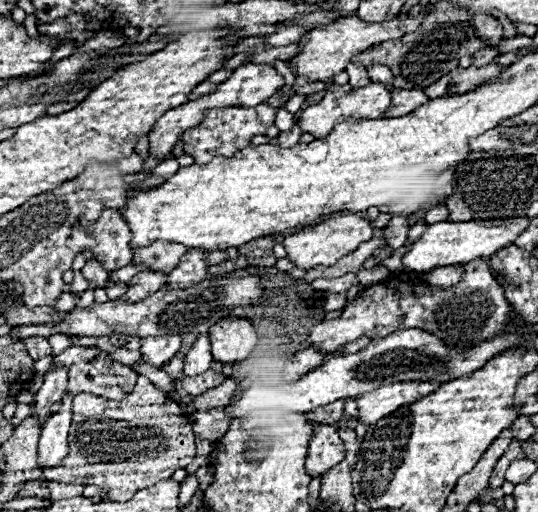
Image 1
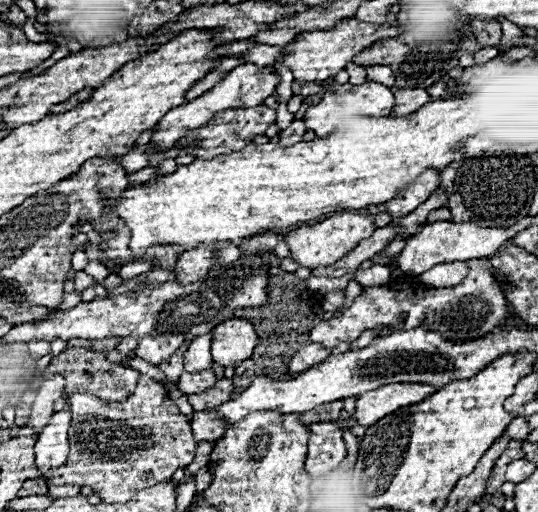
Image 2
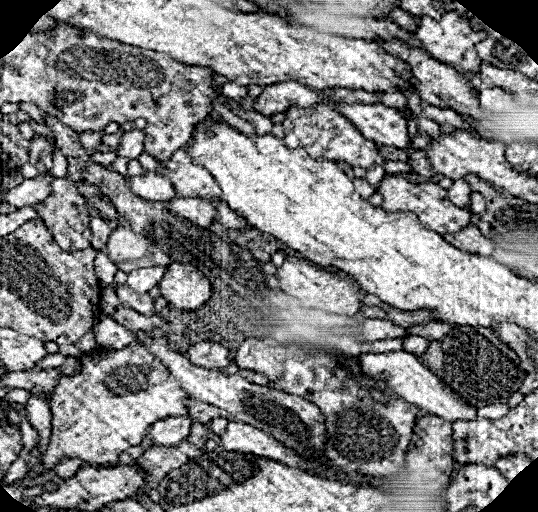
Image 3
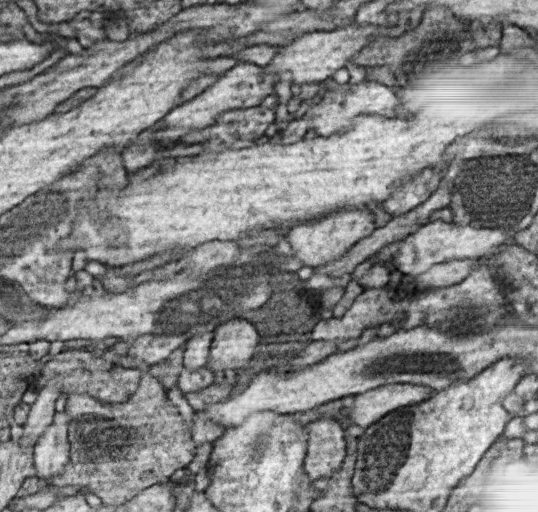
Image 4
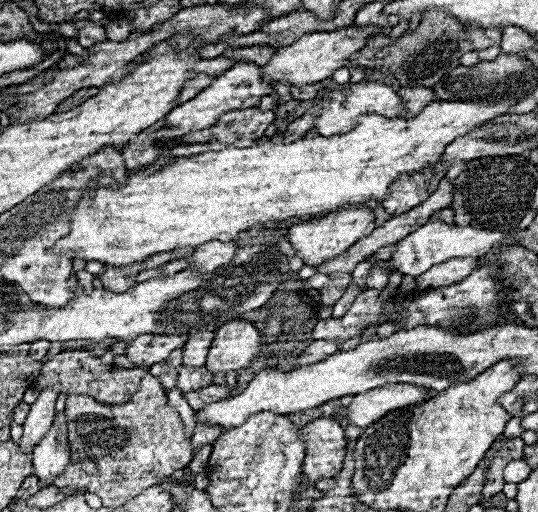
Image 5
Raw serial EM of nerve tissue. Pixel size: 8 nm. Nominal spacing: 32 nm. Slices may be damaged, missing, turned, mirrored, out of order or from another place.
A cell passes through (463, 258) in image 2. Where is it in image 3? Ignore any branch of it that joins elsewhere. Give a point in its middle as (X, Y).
(413, 382)

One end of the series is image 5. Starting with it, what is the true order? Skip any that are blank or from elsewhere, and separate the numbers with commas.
5, 4, 2, 1, 3

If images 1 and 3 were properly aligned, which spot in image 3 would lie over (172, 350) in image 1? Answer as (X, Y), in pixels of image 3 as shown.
(134, 253)

